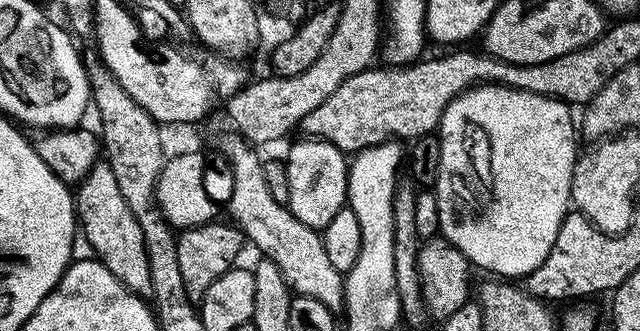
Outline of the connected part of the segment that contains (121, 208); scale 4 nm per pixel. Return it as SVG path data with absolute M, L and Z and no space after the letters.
M98 162L86 174L86 178L74 192L76 218L79 231L83 232L94 248L95 259L100 261L114 278L129 292L144 298L152 291L150 286L150 266L146 258L146 244L142 238L142 226L138 226L138 218L126 206L126 198L122 198L122 190L118 190L118 182L114 179L114 170L110 170L107 162Z

